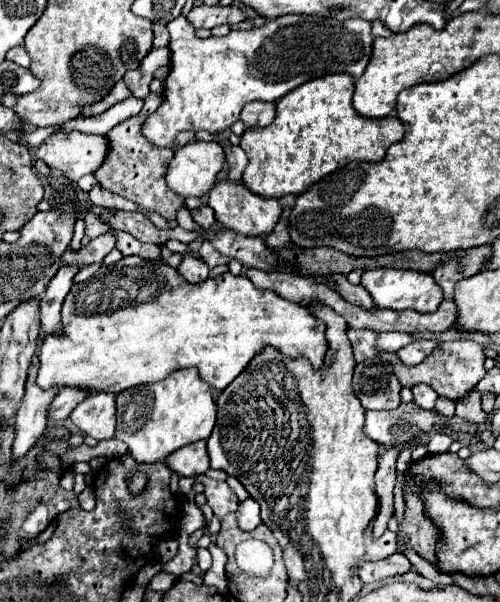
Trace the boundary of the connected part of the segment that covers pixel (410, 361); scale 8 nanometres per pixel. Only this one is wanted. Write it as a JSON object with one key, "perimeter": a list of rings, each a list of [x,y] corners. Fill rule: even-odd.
{"perimeter":[[[423,339],[423,341],[417,341],[417,343],[409,343],[407,347],[401,347],[401,349],[397,351],[397,357],[401,359],[403,365],[413,367],[413,365],[421,363],[421,361],[433,351],[433,347],[437,347],[437,341],[427,341],[427,339]]]}

